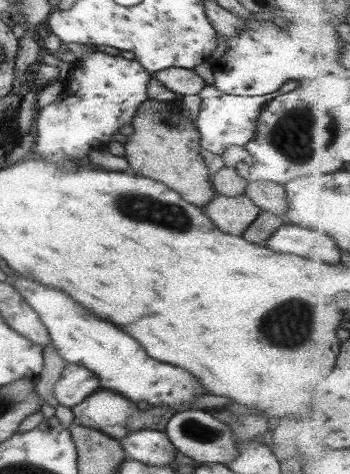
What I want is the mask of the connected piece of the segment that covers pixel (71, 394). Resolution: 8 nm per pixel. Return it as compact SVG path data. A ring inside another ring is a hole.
M67 363L53 385L53 398L61 406L71 408L97 390L101 390L97 376L83 366Z

